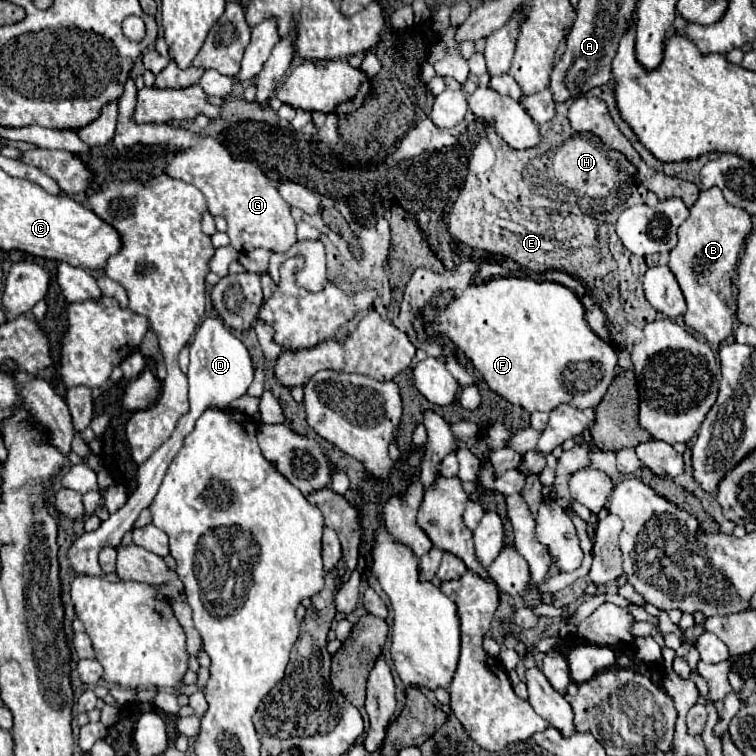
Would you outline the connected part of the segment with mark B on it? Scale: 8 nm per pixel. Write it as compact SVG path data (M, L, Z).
M719 188L703 190L689 212L691 212L689 218L679 228L679 242L671 250L669 268L673 270L687 300L685 324L697 330L709 344L721 344L727 336L733 334L733 314L729 310L729 302L733 300L733 278L735 278L737 260L743 250L745 236L751 232L751 216L743 208L727 204Z

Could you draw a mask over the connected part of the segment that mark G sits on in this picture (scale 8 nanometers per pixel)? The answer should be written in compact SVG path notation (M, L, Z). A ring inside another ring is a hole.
M131 78L125 82L125 92L119 98L119 118L113 144L117 150L129 148L133 144L161 144L173 146L177 150L173 162L167 166L171 178L183 180L197 186L207 198L207 210L211 216L223 216L229 224L229 240L237 252L251 252L255 248L265 248L273 252L285 252L297 242L295 238L295 218L291 216L289 204L281 198L275 186L271 186L261 170L249 156L235 160L227 146L219 140L197 136L185 128L175 128L171 124L137 124L131 120L135 110L137 88Z

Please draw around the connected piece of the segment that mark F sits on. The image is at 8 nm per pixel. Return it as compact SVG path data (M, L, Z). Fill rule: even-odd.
M493 278L489 282L483 284L471 284L463 290L461 296L455 296L445 308L437 308L435 320L423 324L423 330L427 336L447 336L453 340L453 344L471 360L471 364L481 372L483 380L487 382L487 386L497 392L499 396L503 396L507 402L521 406L527 412L535 412L535 410L553 410L559 404L571 404L575 408L595 408L607 386L611 384L611 380L615 378L615 368L617 368L617 352L613 350L611 344L607 344L605 340L601 340L587 324L585 320L585 308L581 304L581 300L565 286L555 284L555 282L535 282L535 280L527 280L527 278Z

